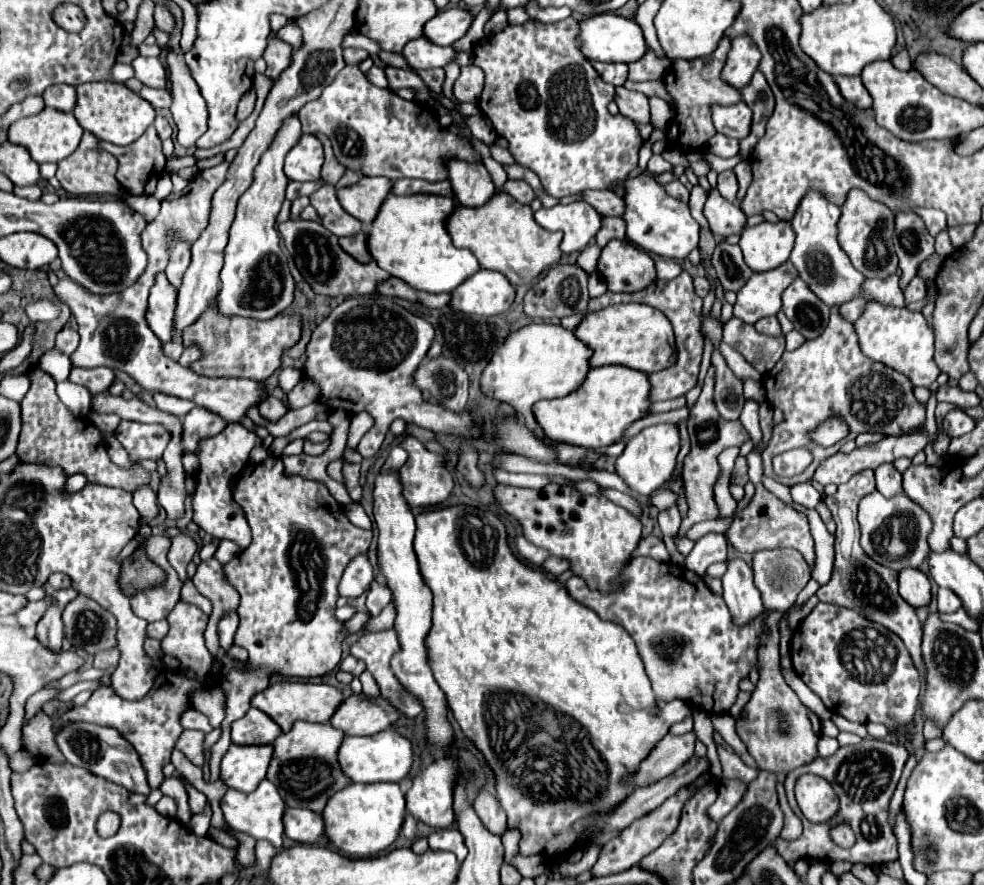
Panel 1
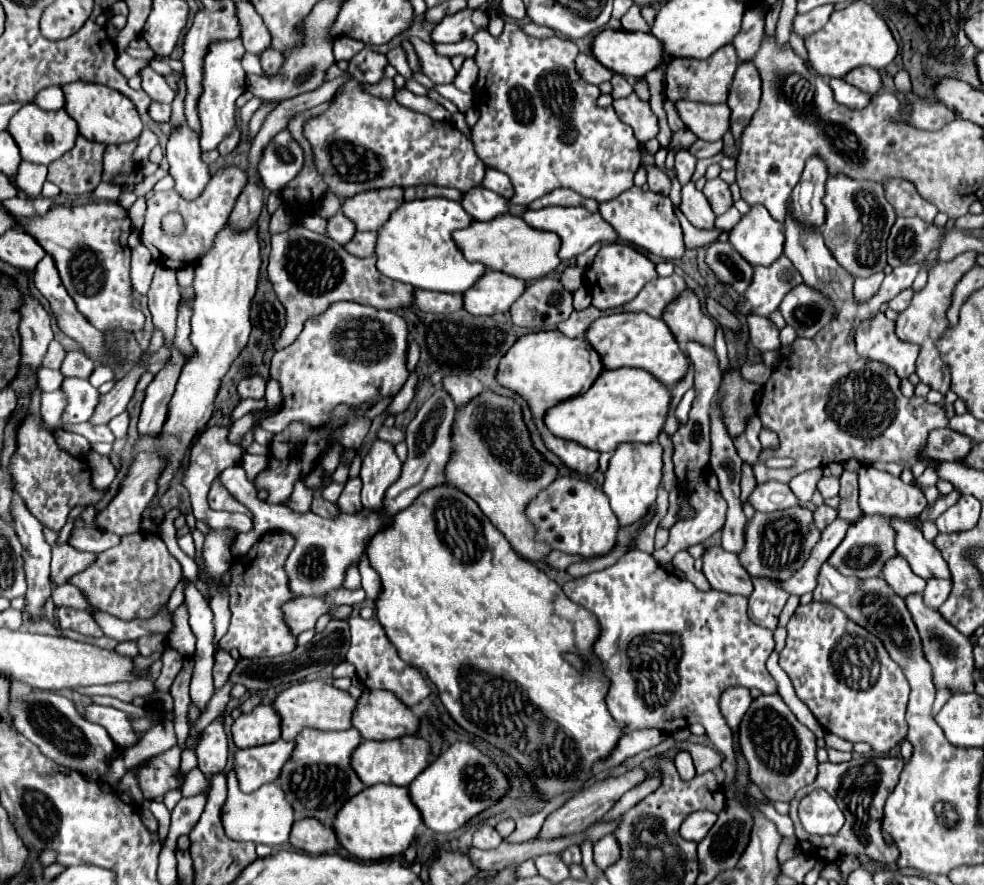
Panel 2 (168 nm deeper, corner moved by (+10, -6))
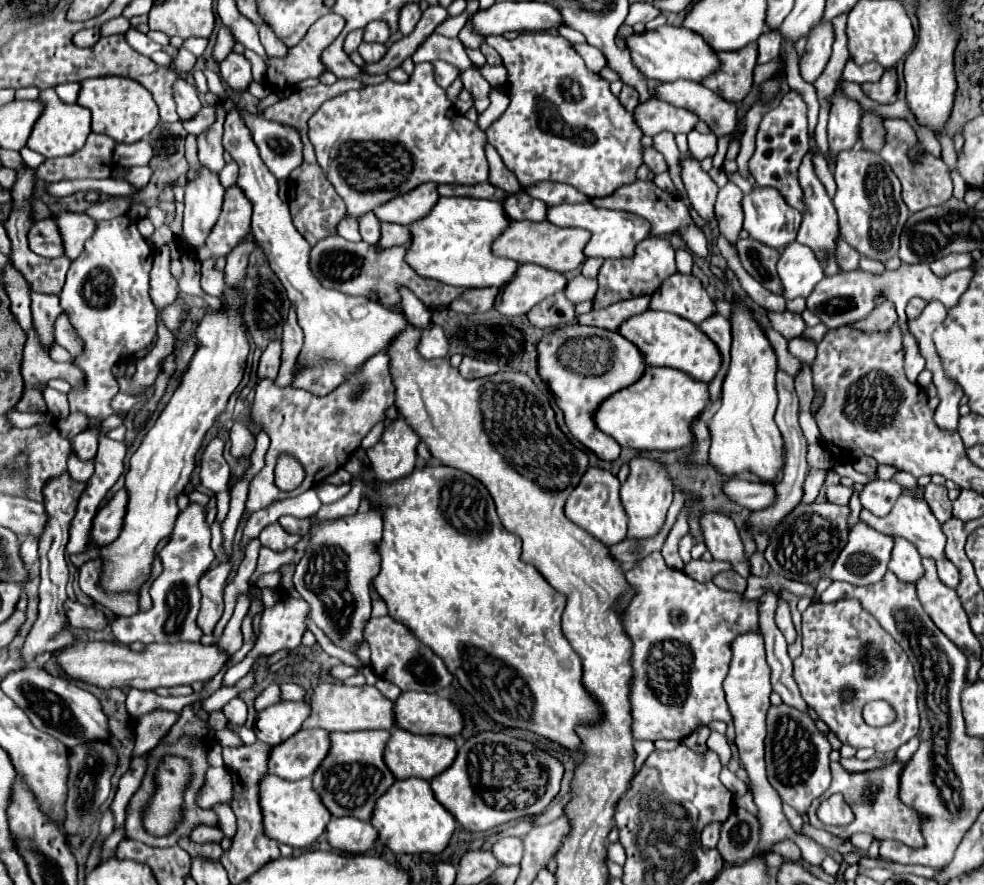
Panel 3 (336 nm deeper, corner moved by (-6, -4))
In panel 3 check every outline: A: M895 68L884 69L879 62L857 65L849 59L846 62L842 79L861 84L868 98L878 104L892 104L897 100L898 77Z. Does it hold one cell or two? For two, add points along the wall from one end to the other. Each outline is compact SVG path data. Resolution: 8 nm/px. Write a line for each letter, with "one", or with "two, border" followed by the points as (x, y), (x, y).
A: two, border (885, 69), (877, 81), (868, 81), (861, 84)

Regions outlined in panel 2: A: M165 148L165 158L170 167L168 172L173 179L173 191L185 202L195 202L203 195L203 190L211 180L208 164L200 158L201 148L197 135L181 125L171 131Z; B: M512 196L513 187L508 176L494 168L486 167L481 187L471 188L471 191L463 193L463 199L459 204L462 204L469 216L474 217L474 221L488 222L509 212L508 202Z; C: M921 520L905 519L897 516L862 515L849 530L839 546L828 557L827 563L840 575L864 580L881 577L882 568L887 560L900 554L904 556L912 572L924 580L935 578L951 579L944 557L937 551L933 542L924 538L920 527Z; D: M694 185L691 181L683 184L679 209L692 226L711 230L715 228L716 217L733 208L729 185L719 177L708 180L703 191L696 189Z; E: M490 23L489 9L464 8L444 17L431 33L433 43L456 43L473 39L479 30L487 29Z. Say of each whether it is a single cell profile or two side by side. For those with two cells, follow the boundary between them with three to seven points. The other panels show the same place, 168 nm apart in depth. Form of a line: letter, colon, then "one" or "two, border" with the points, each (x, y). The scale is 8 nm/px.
A: one
B: two, border (481, 187), (483, 186), (491, 191), (495, 191), (508, 199)
C: two, border (889, 517), (888, 522), (892, 528), (894, 547), (897, 553)
D: two, border (703, 191), (702, 193), (717, 216)
E: one

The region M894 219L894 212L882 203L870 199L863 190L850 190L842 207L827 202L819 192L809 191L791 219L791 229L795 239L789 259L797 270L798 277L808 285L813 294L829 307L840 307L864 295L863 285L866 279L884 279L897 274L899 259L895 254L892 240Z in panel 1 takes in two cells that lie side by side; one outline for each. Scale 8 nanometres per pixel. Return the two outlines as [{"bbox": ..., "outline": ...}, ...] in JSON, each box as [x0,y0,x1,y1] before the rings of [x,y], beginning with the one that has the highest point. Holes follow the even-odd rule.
[{"bbox":[838,190,899,279],"outline":[[[850,190],[846,203],[842,204],[838,221],[838,242],[850,258],[852,266],[866,279],[889,278],[898,272],[899,259],[892,240],[894,219],[894,212],[882,203],[870,199],[863,190]]]},{"bbox":[789,191,866,307],"outline":[[[809,191],[791,219],[795,239],[789,259],[797,270],[798,277],[829,307],[840,307],[863,296],[866,281],[865,276],[852,266],[850,258],[838,242],[840,215],[841,207],[827,202],[819,192]]]}]

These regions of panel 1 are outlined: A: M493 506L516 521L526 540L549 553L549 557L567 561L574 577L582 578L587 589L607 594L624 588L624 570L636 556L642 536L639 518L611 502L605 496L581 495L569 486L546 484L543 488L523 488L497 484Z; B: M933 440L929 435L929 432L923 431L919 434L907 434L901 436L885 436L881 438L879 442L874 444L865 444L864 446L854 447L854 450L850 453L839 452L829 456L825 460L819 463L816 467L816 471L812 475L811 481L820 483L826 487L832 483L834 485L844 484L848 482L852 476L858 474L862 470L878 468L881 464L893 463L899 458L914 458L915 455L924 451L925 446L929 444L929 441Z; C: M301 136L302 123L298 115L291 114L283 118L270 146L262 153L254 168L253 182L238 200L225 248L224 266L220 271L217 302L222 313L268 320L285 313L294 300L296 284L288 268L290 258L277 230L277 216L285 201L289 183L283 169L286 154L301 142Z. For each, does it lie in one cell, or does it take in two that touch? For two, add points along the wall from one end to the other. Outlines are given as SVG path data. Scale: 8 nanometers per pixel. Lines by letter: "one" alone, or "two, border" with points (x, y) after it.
A: one
B: one
C: one

